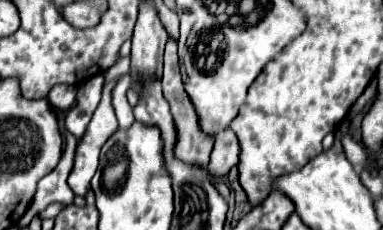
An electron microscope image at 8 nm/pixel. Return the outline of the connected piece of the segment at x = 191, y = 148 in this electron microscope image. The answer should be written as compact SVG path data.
M170 37L166 43L166 51L164 51L164 73L162 73L162 93L166 97L166 101L170 103L170 113L174 117L174 127L176 127L176 145L174 145L174 155L176 159L180 159L182 163L188 165L196 165L196 167L204 167L210 161L210 151L214 145L214 139L208 135L204 135L200 131L198 119L196 119L196 111L182 87L182 79L180 79L180 69L178 69L178 55L176 55L176 41Z

